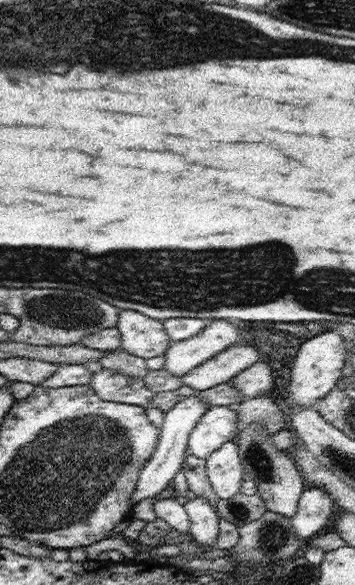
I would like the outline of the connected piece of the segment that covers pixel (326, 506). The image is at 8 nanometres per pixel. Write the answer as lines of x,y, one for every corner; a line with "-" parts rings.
307,487
301,494
296,514
291,517
291,530
300,540
309,542
336,512
330,493
320,487

